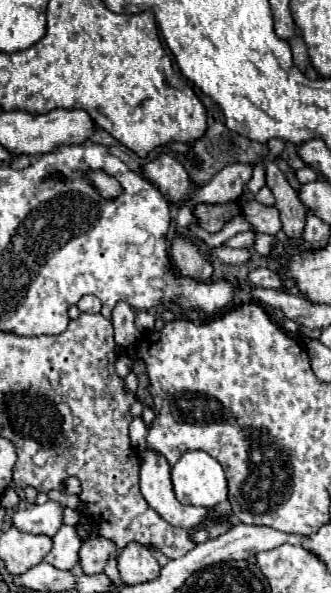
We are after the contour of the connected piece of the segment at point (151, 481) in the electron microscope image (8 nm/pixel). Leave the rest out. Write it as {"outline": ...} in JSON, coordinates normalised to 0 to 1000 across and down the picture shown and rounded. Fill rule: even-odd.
{"outline":[[[435,761],[429,764],[429,791],[423,791],[423,825],[429,825],[429,835],[435,841],[447,845],[447,852],[489,872],[502,875],[508,882],[532,885],[532,889],[550,889],[550,892],[586,892],[586,889],[604,889],[616,885],[616,879],[640,879],[640,882],[671,882],[671,879],[689,879],[695,875],[695,865],[683,862],[671,872],[640,872],[640,865],[653,858],[604,858],[604,855],[580,855],[580,852],[550,852],[544,845],[532,845],[532,835],[520,828],[520,811],[514,811],[514,784],[508,777],[477,767],[471,761]]]}

